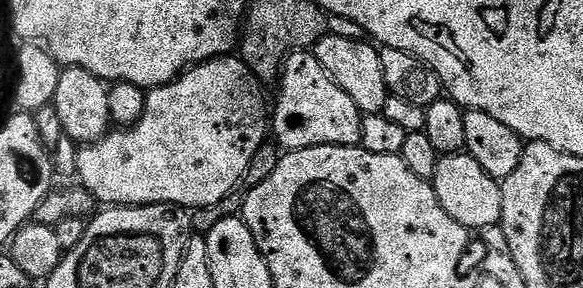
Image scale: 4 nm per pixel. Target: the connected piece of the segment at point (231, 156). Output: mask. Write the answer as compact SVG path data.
M225 55L203 61L201 65L193 65L192 68L184 70L176 80L157 89L147 90L146 111L142 111L142 119L138 119L138 123L129 125L127 128L120 127L115 131L110 131L95 145L86 145L79 150L80 154L76 157L76 173L80 176L77 177L79 184L83 185L86 191L90 191L93 198L104 207L175 205L191 211L202 207L210 207L214 203L226 199L226 195L237 192L238 186L236 184L247 178L248 168L254 159L254 155L258 155L258 151L264 146L270 133L270 109L269 106L264 106L264 93L260 89L263 89L262 82L252 74L252 68L239 56Z

